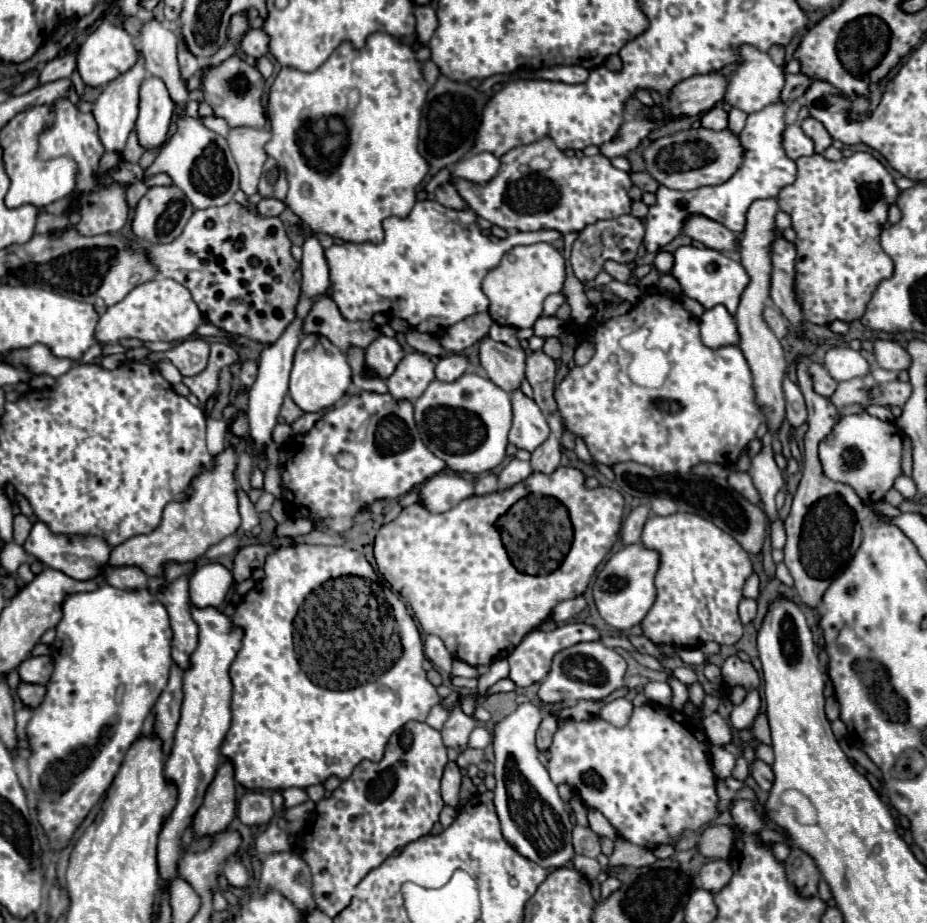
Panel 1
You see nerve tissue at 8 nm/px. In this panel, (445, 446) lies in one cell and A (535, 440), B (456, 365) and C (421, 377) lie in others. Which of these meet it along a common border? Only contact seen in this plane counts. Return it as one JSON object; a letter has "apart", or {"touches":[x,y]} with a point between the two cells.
{"A":{"touches":[511,420]},"B":{"touches":[451,381]},"C":{"touches":[424,391]}}

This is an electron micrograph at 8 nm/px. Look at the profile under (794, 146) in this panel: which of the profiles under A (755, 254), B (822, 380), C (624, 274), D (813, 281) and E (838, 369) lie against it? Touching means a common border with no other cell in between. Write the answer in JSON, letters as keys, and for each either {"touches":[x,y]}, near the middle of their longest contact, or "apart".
{"A":"apart","B":"apart","C":"apart","D":{"touches":[804,156]},"E":"apart"}

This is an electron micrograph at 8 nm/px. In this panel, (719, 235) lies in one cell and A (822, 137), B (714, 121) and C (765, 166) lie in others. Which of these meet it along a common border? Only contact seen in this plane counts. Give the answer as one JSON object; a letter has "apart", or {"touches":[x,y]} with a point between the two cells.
{"A":"apart","B":"apart","C":{"touches":[709,219]}}

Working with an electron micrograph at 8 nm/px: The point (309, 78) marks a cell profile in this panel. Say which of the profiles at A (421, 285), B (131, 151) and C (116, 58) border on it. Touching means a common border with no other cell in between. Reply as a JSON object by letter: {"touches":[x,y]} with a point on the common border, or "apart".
{"A":{"touches":[382,230]},"B":"apart","C":"apart"}

